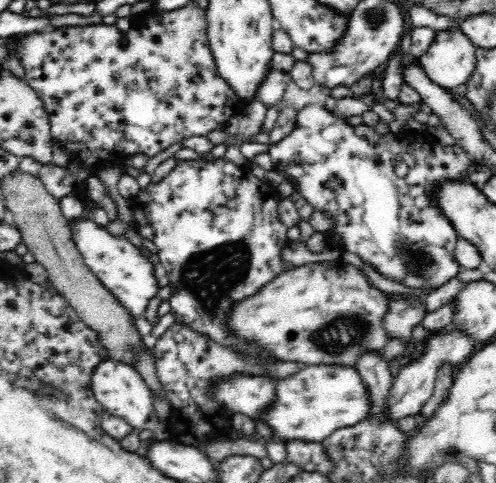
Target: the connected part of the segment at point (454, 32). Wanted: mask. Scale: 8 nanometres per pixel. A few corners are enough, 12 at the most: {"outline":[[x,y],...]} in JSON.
{"outline":[[461,29],[436,31],[417,60],[452,92],[471,80],[475,44]]}

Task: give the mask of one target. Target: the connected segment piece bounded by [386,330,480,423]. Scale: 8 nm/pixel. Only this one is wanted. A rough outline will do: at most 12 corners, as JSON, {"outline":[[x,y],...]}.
{"outline":[[459,330],[432,333],[421,358],[393,377],[386,413],[418,417],[437,368],[460,366],[480,347]]}

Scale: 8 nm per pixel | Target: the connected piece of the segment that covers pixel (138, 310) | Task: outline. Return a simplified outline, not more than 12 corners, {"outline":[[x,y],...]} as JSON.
{"outline":[[91,218],[73,224],[86,266],[132,315],[160,288],[148,252]]}

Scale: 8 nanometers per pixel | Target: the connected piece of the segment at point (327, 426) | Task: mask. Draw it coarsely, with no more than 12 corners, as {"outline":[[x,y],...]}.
{"outline":[[352,365],[275,382],[259,416],[279,441],[320,443],[372,402]]}

